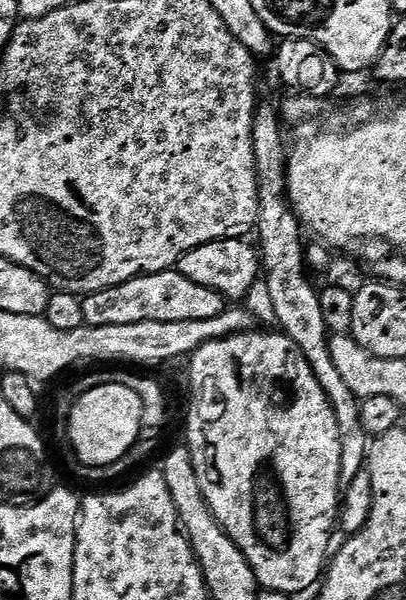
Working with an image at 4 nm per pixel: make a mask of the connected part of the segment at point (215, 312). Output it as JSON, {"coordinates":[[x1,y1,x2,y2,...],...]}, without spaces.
{"coordinates":[[175,268,158,274,144,274,115,288,84,295,81,303,87,326,211,320,211,316,219,316,227,308,227,299,222,294,211,288,203,288,203,284,195,284,195,280,187,280,187,276]]}

